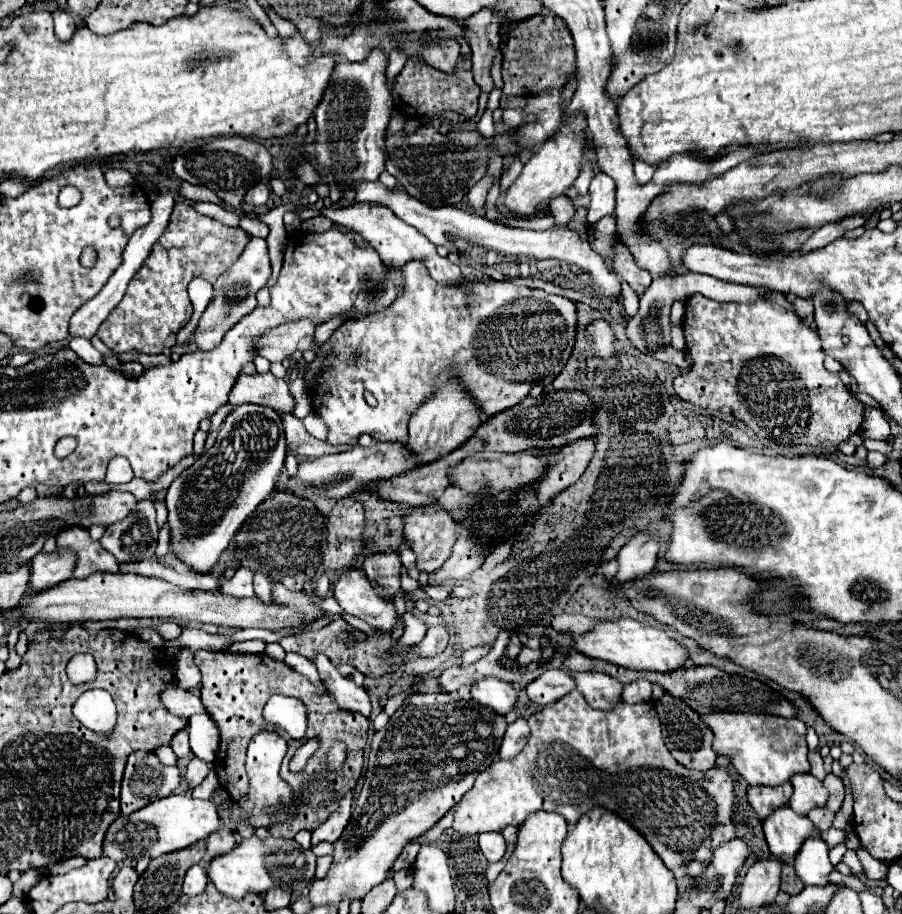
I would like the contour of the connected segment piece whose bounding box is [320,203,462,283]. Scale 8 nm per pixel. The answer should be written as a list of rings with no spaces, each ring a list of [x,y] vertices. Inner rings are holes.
[[[354,203],[346,209],[324,207],[320,211],[320,215],[328,217],[336,225],[344,225],[344,227],[360,233],[378,251],[378,255],[384,259],[384,263],[390,265],[390,267],[402,267],[408,261],[422,261],[436,281],[440,281],[440,283],[458,283],[458,281],[462,281],[460,267],[450,263],[446,257],[440,257],[434,243],[430,243],[418,229],[414,229],[414,227],[406,225],[404,221],[400,221],[388,207],[370,205],[370,203]]]

